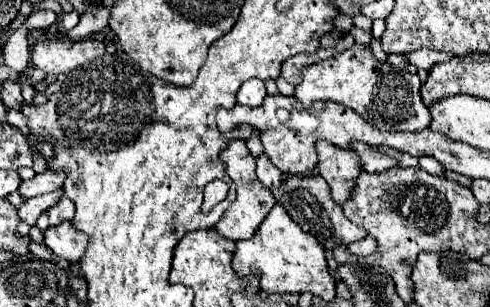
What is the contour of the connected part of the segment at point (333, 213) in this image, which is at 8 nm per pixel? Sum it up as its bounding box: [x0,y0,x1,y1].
[283,175,367,249]

